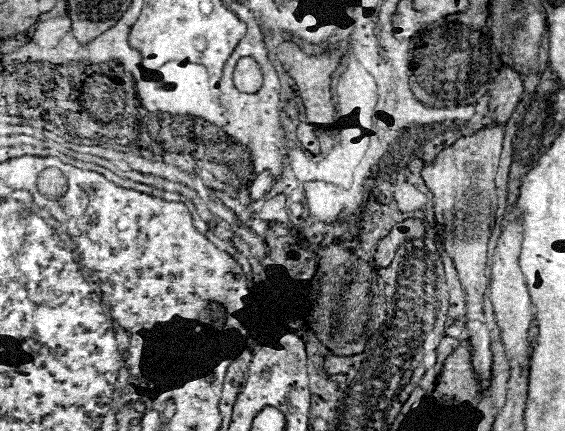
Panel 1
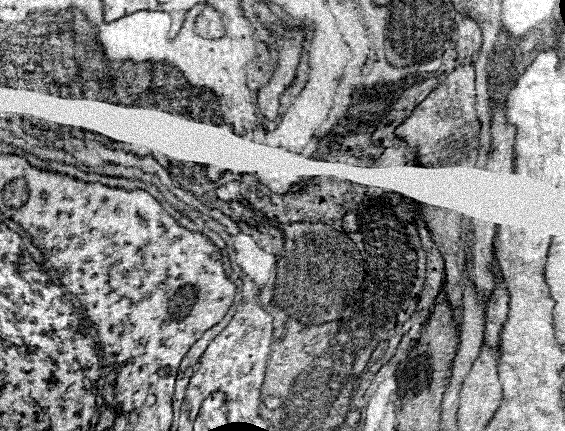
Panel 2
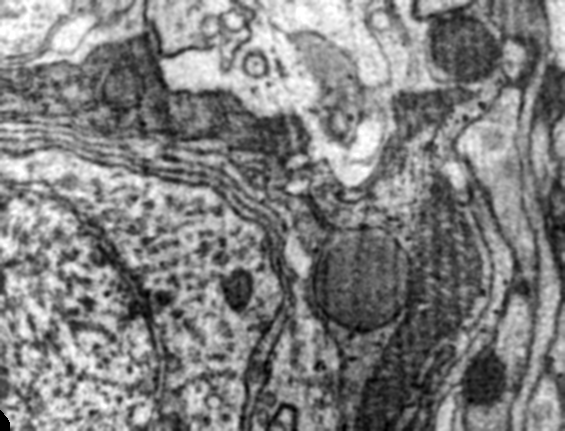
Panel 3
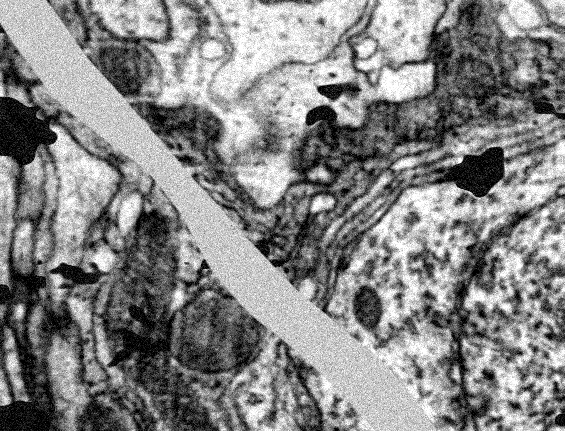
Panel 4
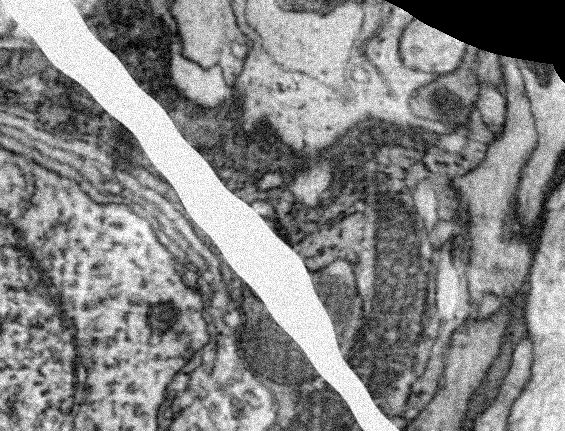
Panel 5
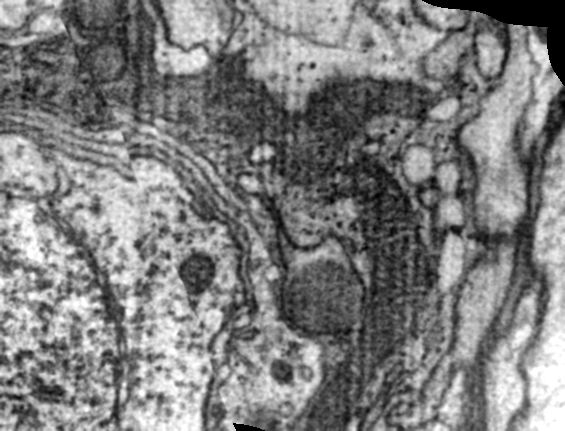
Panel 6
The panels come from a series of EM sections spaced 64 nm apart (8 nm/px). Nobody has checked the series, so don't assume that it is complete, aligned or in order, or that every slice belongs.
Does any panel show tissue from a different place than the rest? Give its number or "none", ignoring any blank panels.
none

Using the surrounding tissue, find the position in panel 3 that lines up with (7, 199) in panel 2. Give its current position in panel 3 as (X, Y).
(59, 186)

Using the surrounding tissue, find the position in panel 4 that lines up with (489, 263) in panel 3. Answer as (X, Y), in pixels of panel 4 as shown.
(97, 314)

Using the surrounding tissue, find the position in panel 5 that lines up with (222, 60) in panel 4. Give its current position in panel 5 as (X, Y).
(350, 80)

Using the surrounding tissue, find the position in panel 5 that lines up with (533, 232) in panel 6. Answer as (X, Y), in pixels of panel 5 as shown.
(532, 281)

